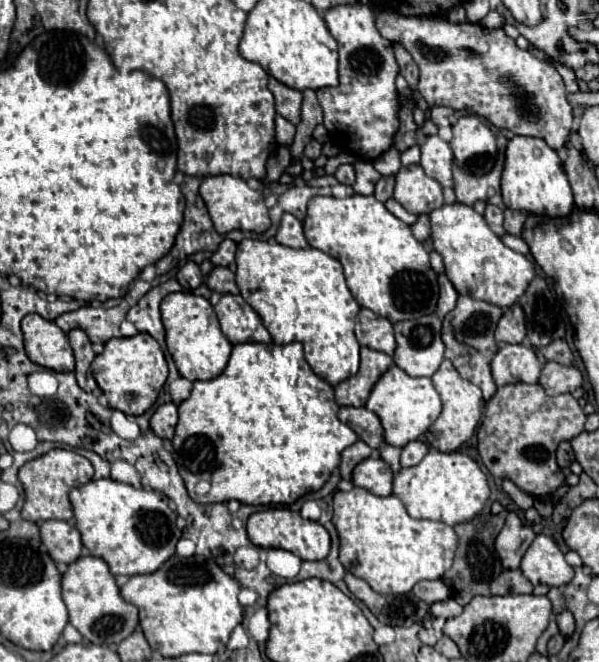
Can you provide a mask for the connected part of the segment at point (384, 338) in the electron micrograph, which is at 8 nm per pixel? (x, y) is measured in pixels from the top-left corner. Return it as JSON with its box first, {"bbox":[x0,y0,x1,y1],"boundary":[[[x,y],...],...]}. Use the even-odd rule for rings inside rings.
{"bbox":[356,309,396,355],"boundary":[[[360,309],[356,317],[356,339],[360,345],[392,355],[396,349],[392,323],[368,309]]]}

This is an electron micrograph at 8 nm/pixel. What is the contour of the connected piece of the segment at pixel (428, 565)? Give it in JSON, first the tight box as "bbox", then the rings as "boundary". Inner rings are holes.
{"bbox":[332,487,456,593],"boundary":[[[354,487],[352,491],[336,491],[334,493],[334,515],[332,523],[340,537],[340,563],[344,569],[360,579],[364,579],[376,593],[410,593],[412,587],[422,579],[442,579],[442,575],[452,567],[454,551],[456,551],[456,533],[454,527],[438,521],[420,521],[412,519],[402,505],[402,501],[394,495],[376,497],[362,487]]]}

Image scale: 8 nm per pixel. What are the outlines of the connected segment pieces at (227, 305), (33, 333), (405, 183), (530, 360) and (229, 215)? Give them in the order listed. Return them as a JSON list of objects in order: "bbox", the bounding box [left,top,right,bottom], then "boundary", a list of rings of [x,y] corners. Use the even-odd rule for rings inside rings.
[{"bbox":[214,295,272,345],"boundary":[[[222,295],[214,307],[222,333],[228,337],[232,345],[256,341],[256,343],[272,343],[270,333],[262,325],[258,313],[242,299],[242,295]]]},{"bbox":[22,313,74,371],"boundary":[[[36,313],[22,319],[24,349],[32,363],[52,371],[74,371],[74,355],[66,333]]]},{"bbox":[394,165,444,213],"boundary":[[[420,165],[400,167],[396,173],[394,199],[410,213],[430,213],[436,207],[444,205],[442,187],[436,179],[428,177]]]},{"bbox":[492,343,540,385],"boundary":[[[502,343],[492,359],[492,375],[496,385],[508,383],[536,383],[540,377],[540,361],[534,349],[526,345]]]},{"bbox":[200,175,270,235],"boundary":[[[232,175],[204,177],[200,185],[200,195],[206,203],[214,229],[220,235],[226,235],[232,229],[264,233],[270,227],[270,217],[268,217],[268,207],[264,205],[264,197],[258,191],[250,189],[242,177],[232,177]]]}]

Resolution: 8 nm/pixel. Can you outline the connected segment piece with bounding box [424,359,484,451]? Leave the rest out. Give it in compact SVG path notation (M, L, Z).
M444 359L440 369L432 375L432 385L434 385L434 389L438 391L438 395L442 399L442 413L432 423L432 427L428 427L428 431L424 433L426 443L436 451L456 451L462 443L466 443L474 435L474 431L480 423L482 405L484 405L482 391L474 383L464 381L456 373L456 369L452 367L452 363L448 359Z

